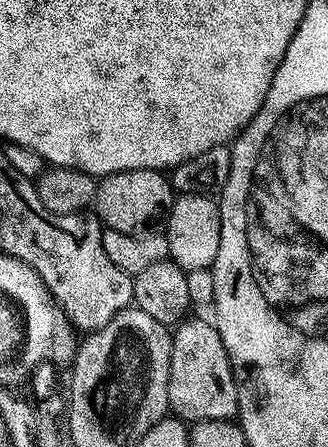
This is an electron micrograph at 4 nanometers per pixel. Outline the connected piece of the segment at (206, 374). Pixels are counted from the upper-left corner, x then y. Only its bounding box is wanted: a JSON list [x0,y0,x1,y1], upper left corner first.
[168,319,238,423]

